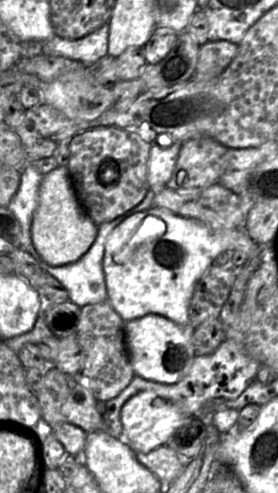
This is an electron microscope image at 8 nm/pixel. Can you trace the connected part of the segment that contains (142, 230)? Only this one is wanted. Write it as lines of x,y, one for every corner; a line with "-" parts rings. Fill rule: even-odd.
151,207
146,211
141,211
121,222
108,236
105,243
105,252
102,262
103,272
107,288
107,300
110,302
113,309
119,314
124,322
142,318
148,314
162,315
179,325
189,325
189,306
190,300
194,293
195,285
198,280
206,273
210,266
214,263
216,256
226,250
240,249
248,255
248,261
251,258
259,256
259,246
253,241
245,230
220,230
215,231
210,229
205,224
198,221
179,216
167,209

